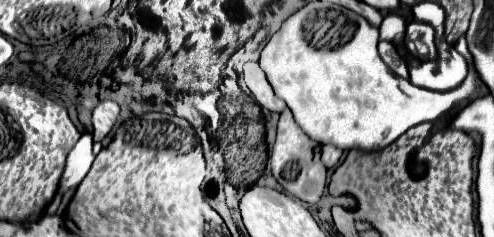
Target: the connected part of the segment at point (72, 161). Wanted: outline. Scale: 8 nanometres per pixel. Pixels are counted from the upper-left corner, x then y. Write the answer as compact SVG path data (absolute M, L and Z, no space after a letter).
M82 134L82 138L76 142L76 146L66 156L66 166L64 166L64 172L60 176L58 192L66 194L68 190L76 188L84 180L84 176L88 174L92 162L94 162L92 136L90 134Z

